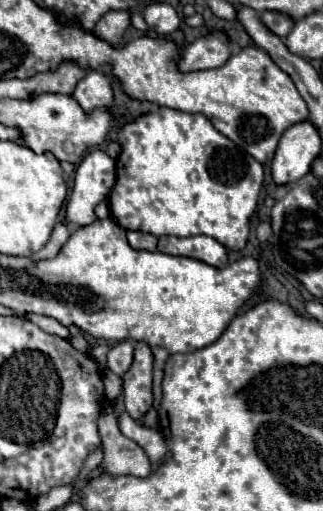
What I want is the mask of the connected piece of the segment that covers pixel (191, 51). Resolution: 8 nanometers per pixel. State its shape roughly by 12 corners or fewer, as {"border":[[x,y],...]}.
{"border":[[221,33],[195,39],[177,59],[183,73],[215,69],[231,57]]}

